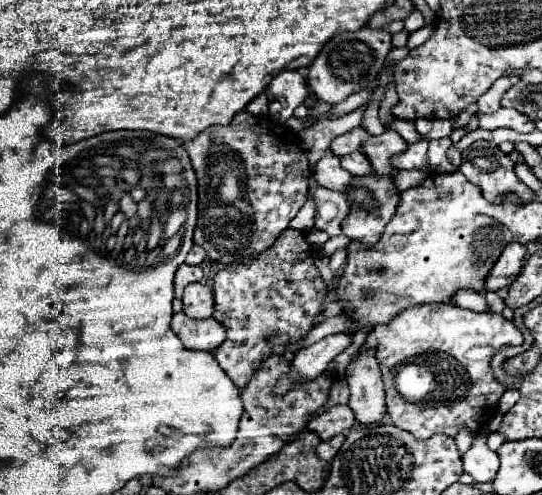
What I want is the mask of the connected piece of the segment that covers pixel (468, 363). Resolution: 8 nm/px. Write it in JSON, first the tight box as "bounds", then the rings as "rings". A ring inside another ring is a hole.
{"bounds":[359,304,523,440],"rings":[[[451,304],[415,306],[401,312],[387,326],[377,326],[369,332],[359,352],[373,350],[383,372],[383,382],[393,384],[397,368],[403,364],[423,364],[435,374],[437,388],[419,402],[407,402],[393,384],[393,396],[387,396],[387,412],[393,424],[409,430],[417,440],[427,440],[435,434],[457,436],[461,428],[477,432],[485,418],[497,412],[497,402],[505,392],[491,370],[491,358],[507,348],[523,344],[523,334],[501,314],[473,314]]]}

